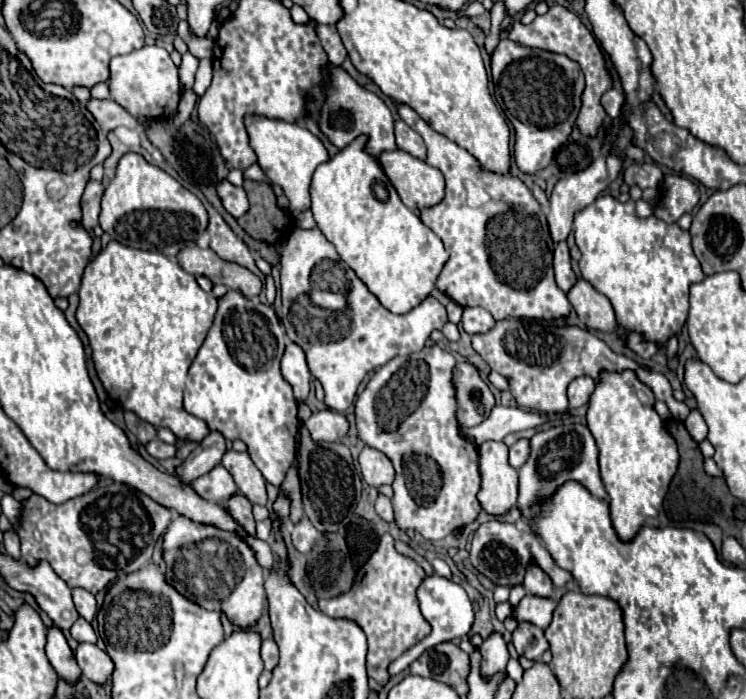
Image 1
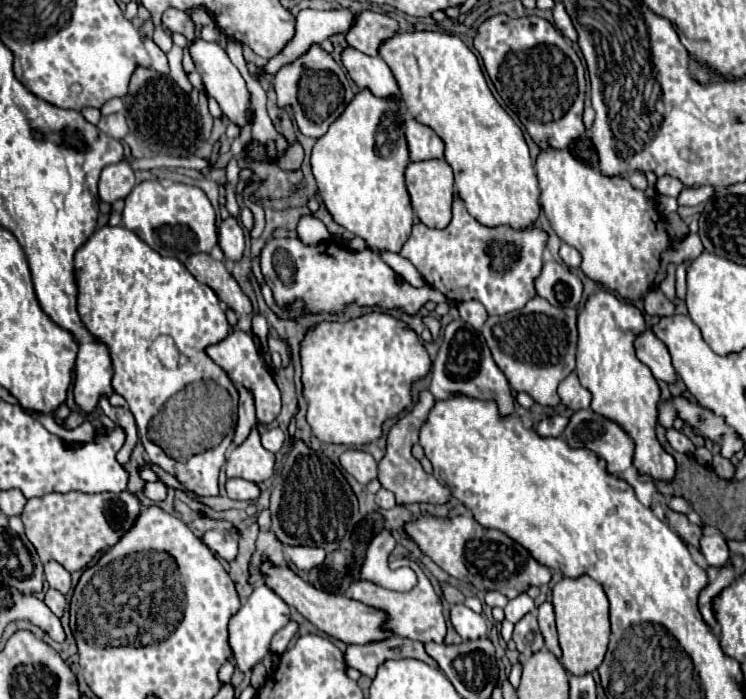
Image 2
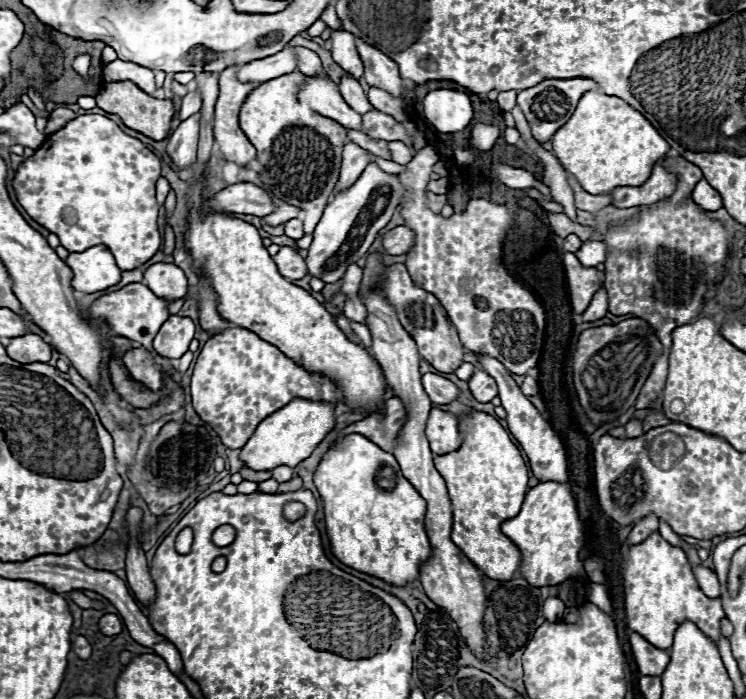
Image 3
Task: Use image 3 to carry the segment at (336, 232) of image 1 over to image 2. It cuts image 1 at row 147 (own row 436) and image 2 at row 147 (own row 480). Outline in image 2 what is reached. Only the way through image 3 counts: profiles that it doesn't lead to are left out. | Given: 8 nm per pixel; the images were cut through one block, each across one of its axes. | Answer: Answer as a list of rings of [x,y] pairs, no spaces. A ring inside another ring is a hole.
[[[362,88],[358,94],[352,96],[344,112],[336,118],[336,122],[332,122],[328,132],[322,138],[318,138],[312,150],[312,172],[318,182],[320,198],[326,210],[340,226],[364,238],[374,252],[382,252],[382,250],[400,252],[400,246],[404,246],[408,234],[412,232],[414,212],[404,184],[404,170],[410,162],[410,156],[408,156],[408,142],[406,142],[400,112],[404,112],[404,104],[400,96],[378,98],[368,88]]]

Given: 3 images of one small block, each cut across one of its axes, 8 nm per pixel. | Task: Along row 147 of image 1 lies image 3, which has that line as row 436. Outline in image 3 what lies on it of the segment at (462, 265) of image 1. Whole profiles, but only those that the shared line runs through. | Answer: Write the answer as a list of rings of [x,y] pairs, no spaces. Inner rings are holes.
[[[432,408],[426,424],[426,436],[430,442],[432,454],[444,454],[444,452],[456,450],[462,442],[458,432],[458,416]]]

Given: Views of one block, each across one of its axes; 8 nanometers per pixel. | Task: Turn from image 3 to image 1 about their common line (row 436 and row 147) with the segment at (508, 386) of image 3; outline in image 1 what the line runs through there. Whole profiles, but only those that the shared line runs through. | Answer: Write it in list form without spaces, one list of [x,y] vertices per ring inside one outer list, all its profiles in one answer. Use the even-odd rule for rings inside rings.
[[[502,38],[492,52],[492,80],[494,98],[516,130],[516,166],[526,174],[536,174],[554,160],[554,154],[576,126],[582,106],[584,74],[564,54],[526,48],[510,38]]]

